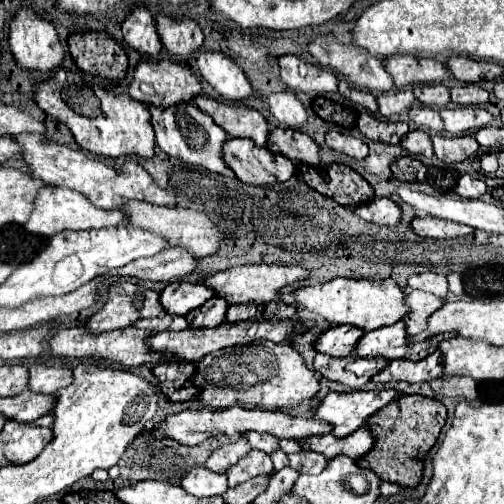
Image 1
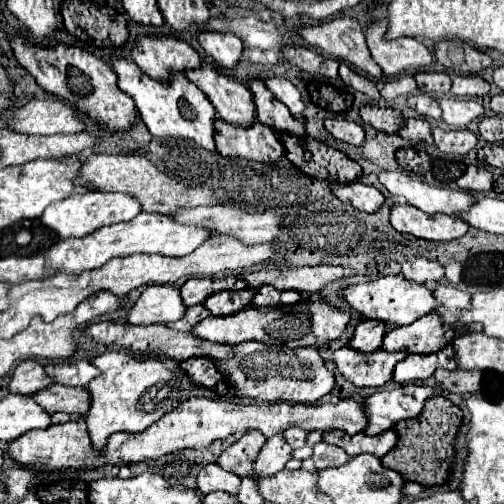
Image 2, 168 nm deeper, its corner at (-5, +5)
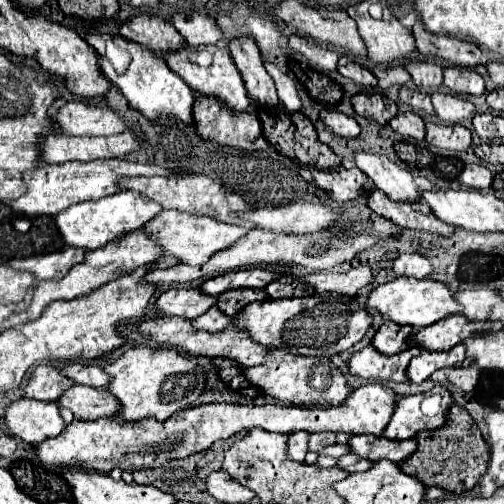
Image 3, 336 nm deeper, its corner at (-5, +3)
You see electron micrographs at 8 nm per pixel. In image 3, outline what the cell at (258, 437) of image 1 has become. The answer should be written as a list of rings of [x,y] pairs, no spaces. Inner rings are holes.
[[[315,432],[309,436],[309,450],[319,452],[325,446],[337,444],[337,434],[335,432]]]

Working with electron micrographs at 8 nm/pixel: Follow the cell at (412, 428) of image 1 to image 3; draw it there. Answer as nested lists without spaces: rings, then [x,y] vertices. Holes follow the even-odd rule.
[[[453,406],[449,410],[447,424],[439,430],[425,430],[421,436],[417,434],[419,448],[413,456],[409,456],[405,462],[399,464],[399,468],[421,480],[427,486],[439,486],[447,492],[463,494],[479,482],[479,478],[487,472],[489,466],[489,444],[483,440],[477,424],[469,416],[469,412],[461,406]]]

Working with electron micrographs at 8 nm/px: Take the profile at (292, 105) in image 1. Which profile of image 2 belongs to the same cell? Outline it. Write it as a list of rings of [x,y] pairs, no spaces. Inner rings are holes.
[[[269,78],[265,84],[273,92],[273,96],[277,100],[281,100],[289,108],[289,112],[293,116],[299,116],[299,114],[305,112],[305,102],[301,98],[301,92],[289,80],[285,80],[285,78]]]

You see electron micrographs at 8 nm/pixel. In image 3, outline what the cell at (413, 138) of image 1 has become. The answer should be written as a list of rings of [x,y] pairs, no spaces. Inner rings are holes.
[[[413,112],[397,114],[389,124],[395,132],[403,134],[405,138],[413,138],[413,140],[423,140],[425,138],[425,122],[419,114],[413,114]]]

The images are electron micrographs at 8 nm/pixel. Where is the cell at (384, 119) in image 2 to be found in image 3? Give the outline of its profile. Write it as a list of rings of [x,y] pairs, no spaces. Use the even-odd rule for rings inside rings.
[[[355,94],[351,104],[359,116],[371,118],[379,124],[387,124],[397,116],[397,104],[381,94]]]

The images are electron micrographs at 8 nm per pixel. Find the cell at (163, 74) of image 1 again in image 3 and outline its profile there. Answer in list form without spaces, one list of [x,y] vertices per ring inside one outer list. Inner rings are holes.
[[[137,14],[129,18],[123,26],[119,26],[119,34],[141,44],[143,48],[153,50],[155,54],[177,50],[187,44],[171,22],[153,14]]]

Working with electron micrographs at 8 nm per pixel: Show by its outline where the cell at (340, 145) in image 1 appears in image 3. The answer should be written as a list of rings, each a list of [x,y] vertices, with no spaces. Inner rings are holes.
[[[321,110],[321,120],[339,136],[345,136],[345,138],[355,138],[361,128],[357,124],[355,118],[347,116],[347,114],[341,114],[337,110]]]

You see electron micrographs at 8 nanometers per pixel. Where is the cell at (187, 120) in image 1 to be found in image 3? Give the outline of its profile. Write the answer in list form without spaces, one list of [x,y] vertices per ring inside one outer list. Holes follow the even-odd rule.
[[[89,32],[83,36],[89,46],[95,48],[97,52],[97,60],[99,60],[99,66],[103,70],[103,74],[109,78],[111,84],[115,84],[123,96],[127,98],[127,102],[137,108],[139,112],[143,112],[149,120],[157,120],[159,116],[177,116],[179,120],[183,120],[185,124],[193,124],[193,102],[195,102],[195,94],[193,90],[175,74],[167,68],[165,60],[161,56],[153,56],[153,52],[149,52],[147,48],[139,48],[137,44],[133,44],[131,40],[125,40],[123,36],[119,34],[103,34],[103,32]],[[113,40],[117,42],[121,48],[125,48],[129,52],[129,62],[125,66],[123,72],[117,72],[113,68],[113,64],[109,62],[109,58],[105,56],[105,44]]]

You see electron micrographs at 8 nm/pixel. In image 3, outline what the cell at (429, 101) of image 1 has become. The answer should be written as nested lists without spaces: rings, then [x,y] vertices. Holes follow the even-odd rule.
[[[405,62],[405,68],[419,90],[435,90],[443,84],[443,68],[437,62]]]

